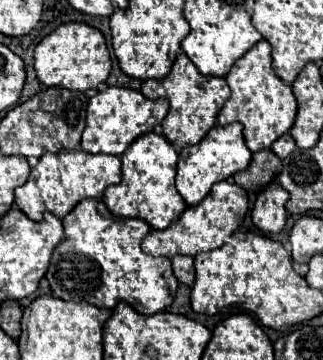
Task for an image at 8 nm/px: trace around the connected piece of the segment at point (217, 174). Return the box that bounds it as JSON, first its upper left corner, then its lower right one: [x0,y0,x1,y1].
[175,124,251,206]

